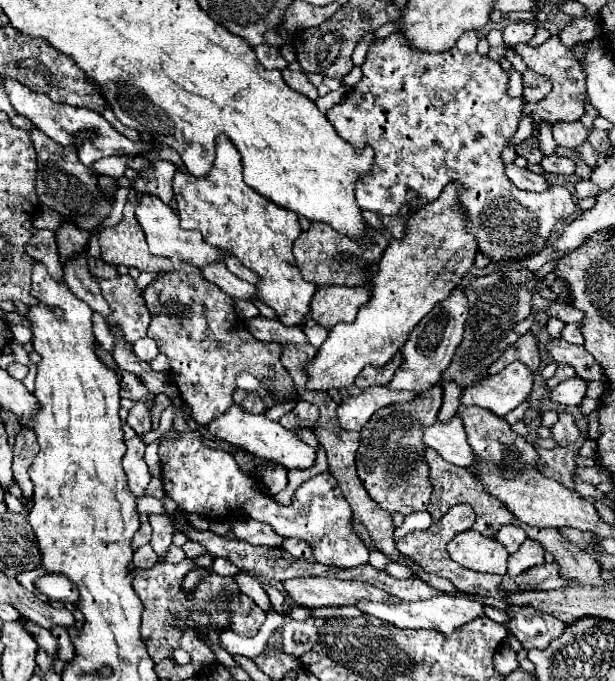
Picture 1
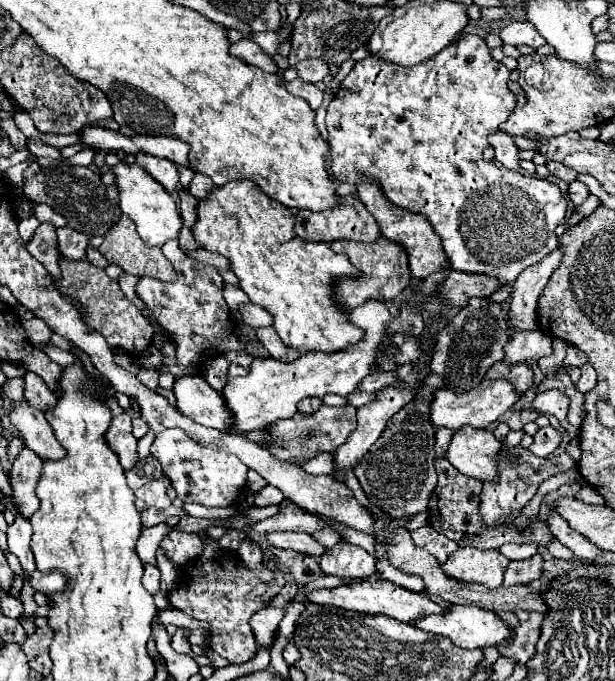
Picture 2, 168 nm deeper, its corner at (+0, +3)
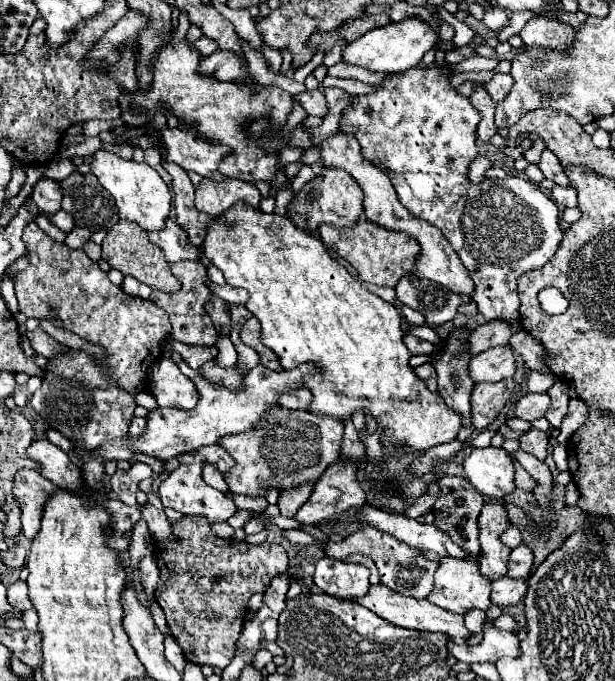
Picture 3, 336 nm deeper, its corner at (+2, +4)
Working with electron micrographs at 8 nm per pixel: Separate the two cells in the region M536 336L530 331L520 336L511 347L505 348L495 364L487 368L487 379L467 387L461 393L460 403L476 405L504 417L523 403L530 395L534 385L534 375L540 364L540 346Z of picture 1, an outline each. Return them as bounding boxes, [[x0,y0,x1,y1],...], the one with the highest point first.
[[487,331,541,374],[459,360,534,417]]

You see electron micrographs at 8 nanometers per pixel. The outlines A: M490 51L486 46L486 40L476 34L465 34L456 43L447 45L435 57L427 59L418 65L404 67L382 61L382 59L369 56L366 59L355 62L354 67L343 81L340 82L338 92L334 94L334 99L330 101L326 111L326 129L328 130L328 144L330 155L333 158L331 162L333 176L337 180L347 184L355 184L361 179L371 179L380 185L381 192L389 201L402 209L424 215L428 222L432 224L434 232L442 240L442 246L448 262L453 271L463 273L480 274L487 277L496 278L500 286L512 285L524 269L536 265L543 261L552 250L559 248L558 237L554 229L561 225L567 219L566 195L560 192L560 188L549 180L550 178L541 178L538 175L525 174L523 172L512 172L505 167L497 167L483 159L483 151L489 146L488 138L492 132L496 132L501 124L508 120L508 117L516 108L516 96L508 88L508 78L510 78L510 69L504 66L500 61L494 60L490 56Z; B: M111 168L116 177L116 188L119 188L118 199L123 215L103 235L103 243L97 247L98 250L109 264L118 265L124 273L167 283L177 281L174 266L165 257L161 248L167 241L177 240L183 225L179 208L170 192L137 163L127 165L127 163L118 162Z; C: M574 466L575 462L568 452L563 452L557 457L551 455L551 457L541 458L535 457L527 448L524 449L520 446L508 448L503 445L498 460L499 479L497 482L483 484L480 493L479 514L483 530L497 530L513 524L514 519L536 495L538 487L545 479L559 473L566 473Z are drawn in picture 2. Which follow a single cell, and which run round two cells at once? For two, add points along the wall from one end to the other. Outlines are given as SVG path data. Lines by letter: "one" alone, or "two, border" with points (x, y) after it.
A: one
B: two, border (123, 215), (126, 215), (135, 225), (137, 235), (147, 246), (160, 246)
C: one

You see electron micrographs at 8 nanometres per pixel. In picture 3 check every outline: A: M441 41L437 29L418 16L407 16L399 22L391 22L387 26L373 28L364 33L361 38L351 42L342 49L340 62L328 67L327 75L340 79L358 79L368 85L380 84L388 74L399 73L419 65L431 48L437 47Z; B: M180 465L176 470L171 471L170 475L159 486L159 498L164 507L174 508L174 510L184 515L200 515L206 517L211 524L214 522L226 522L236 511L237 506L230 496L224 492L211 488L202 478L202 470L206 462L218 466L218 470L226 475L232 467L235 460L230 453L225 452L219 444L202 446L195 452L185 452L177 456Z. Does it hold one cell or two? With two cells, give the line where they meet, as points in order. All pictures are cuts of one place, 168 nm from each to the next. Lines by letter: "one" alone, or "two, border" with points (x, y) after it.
A: two, border (341, 61), (343, 60), (350, 64), (356, 63), (372, 71), (387, 71), (390, 73)
B: one

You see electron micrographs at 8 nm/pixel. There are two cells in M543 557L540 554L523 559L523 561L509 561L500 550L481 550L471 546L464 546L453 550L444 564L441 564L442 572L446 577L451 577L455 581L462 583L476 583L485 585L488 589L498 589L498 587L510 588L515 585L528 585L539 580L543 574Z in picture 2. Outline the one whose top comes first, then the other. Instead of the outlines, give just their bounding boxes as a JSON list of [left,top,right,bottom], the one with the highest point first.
[[442,546,508,589],[501,554,543,587]]

